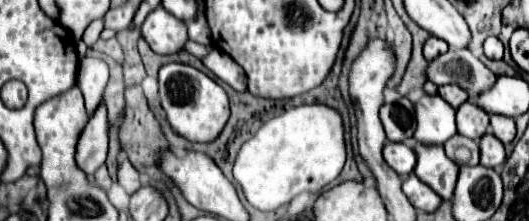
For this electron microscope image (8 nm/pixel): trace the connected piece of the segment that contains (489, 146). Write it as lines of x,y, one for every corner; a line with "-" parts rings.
486,132
486,136
482,136
482,140
478,140
480,144
480,164
488,166
488,168
498,168
500,164
504,164
506,154
504,154
504,144
490,132

